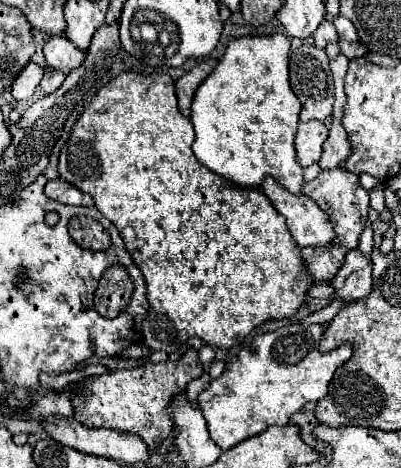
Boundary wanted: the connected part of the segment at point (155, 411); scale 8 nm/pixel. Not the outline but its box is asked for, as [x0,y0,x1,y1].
[67,347,203,447]

